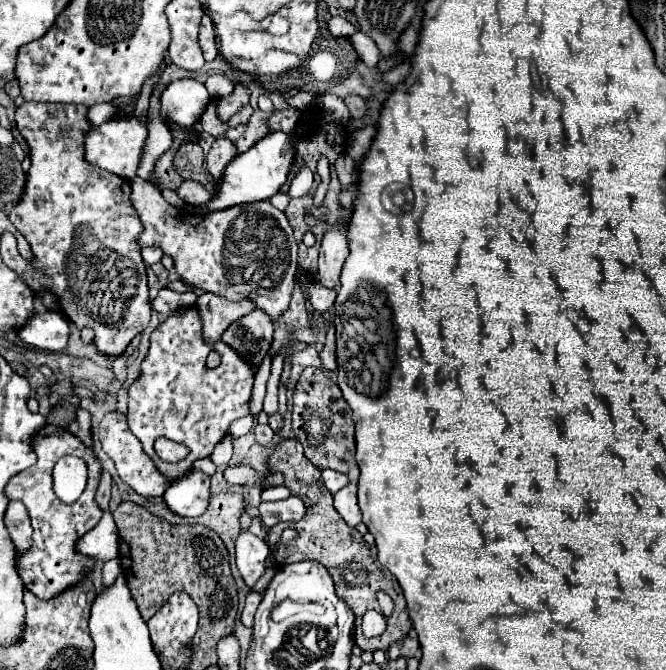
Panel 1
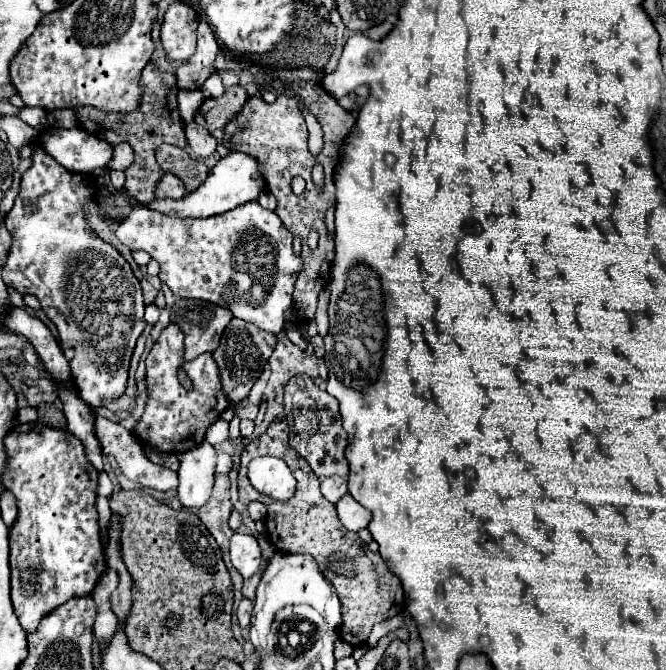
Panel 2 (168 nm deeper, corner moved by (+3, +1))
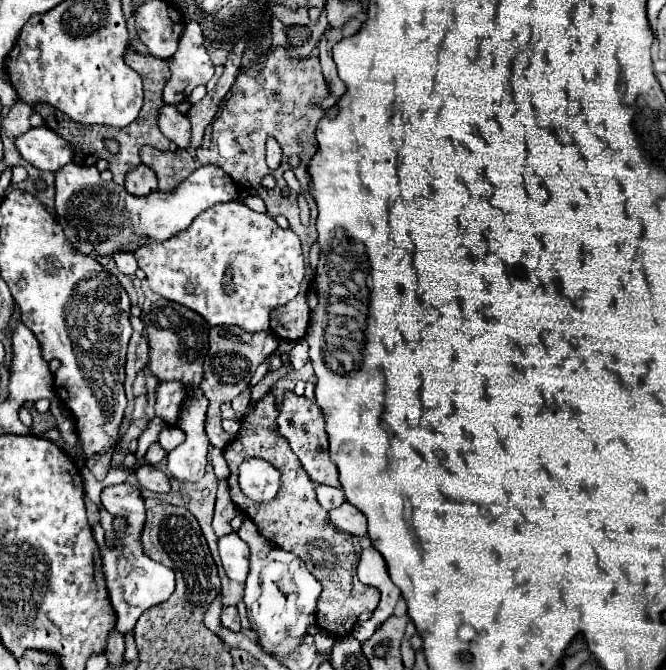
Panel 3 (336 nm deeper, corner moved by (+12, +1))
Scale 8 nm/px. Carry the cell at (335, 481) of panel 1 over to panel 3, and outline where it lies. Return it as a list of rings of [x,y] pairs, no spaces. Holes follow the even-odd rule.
[[[318,484],[318,486],[316,486],[316,494],[318,494],[318,502],[322,504],[324,510],[338,508],[338,506],[342,506],[342,504],[346,502],[342,488],[332,488],[332,486]]]

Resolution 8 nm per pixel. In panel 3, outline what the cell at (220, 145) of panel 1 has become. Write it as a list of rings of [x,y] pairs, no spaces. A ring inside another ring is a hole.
[[[168,104],[160,106],[158,126],[160,126],[162,134],[168,140],[172,140],[178,148],[188,148],[188,136],[190,136],[188,118],[182,116],[174,106],[168,106]]]

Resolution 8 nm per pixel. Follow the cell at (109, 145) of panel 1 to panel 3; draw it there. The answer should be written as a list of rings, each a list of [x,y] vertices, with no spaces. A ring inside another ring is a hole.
[[[30,128],[28,132],[14,138],[16,150],[20,156],[38,170],[56,172],[56,168],[72,162],[72,152],[68,152],[68,144],[60,140],[50,128]]]

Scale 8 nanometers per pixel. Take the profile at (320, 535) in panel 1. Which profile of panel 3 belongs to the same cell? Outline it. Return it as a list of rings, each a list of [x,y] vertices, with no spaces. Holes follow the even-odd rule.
[[[270,392],[256,404],[250,404],[240,420],[242,428],[238,436],[224,448],[224,458],[230,468],[228,478],[230,496],[232,502],[256,524],[260,536],[304,560],[308,572],[314,574],[316,580],[322,584],[322,594],[316,604],[316,624],[334,636],[346,636],[352,632],[358,614],[366,610],[368,612],[376,610],[380,602],[380,592],[376,588],[356,588],[354,578],[356,578],[356,564],[360,560],[360,542],[356,536],[338,530],[330,522],[328,512],[318,504],[314,482],[302,468],[296,454],[290,450],[288,440],[278,434],[274,406],[276,398]],[[248,458],[262,458],[280,472],[280,490],[274,500],[254,502],[242,494],[236,474],[238,466]]]

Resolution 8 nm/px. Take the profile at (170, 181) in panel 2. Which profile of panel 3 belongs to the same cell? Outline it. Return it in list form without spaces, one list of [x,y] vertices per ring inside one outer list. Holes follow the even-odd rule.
[[[140,164],[140,166],[132,168],[132,170],[126,174],[124,188],[126,188],[128,192],[132,192],[134,196],[146,196],[146,194],[158,190],[158,188],[156,188],[156,174],[154,174],[148,166]]]

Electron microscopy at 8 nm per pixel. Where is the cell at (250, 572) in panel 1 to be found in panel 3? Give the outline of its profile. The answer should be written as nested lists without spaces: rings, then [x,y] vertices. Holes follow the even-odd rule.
[[[236,532],[222,536],[218,540],[218,552],[222,558],[222,566],[226,570],[226,576],[236,582],[244,582],[248,576],[248,560],[250,560],[250,550],[244,540]]]

